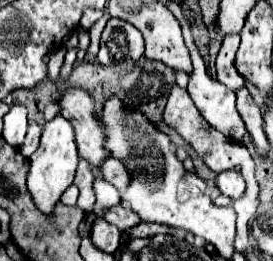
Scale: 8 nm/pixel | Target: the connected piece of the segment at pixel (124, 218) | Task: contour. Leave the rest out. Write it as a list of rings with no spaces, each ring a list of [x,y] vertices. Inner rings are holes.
[[[116,205],[116,207],[106,209],[104,219],[108,223],[116,225],[118,229],[130,229],[130,227],[134,227],[134,225],[140,223],[140,219],[136,217],[136,213],[132,213],[132,209],[126,207],[126,205]]]

